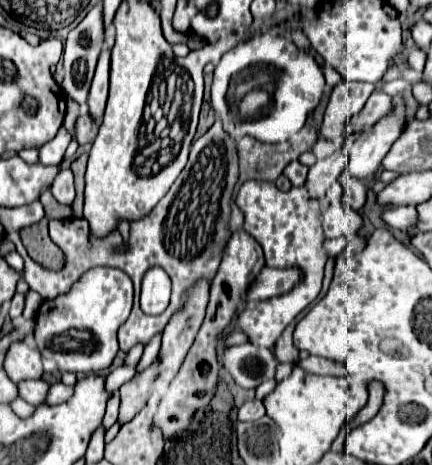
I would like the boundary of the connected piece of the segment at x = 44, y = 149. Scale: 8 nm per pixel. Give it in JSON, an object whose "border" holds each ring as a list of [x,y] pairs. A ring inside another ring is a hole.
{"border":[[[60,128],[60,132],[50,142],[46,142],[44,146],[38,148],[40,162],[58,166],[62,162],[62,158],[64,158],[64,152],[66,152],[68,144],[70,144],[70,134],[64,128]]]}

